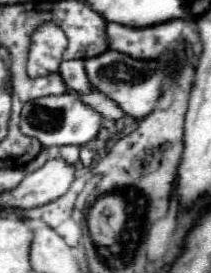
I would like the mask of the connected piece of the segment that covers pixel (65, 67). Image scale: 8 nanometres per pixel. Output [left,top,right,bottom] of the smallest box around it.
[57,59,91,93]

